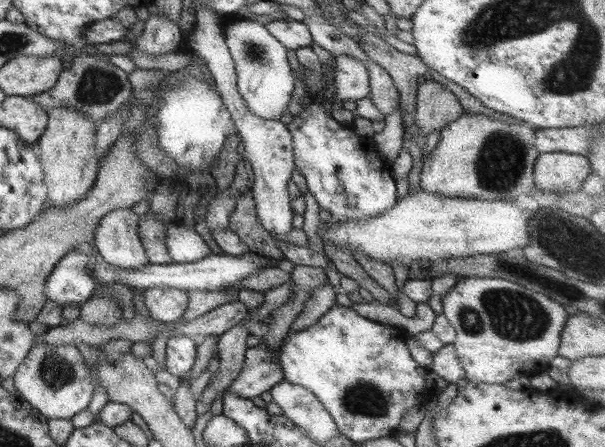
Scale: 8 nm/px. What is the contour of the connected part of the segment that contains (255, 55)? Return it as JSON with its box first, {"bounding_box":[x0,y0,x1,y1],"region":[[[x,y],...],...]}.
{"bounding_box":[225,16,295,120],"region":[[[251,16],[237,18],[225,26],[226,45],[230,50],[237,74],[237,91],[250,110],[267,120],[281,120],[295,90],[295,78],[287,60],[289,49],[279,42],[265,27]]]}

